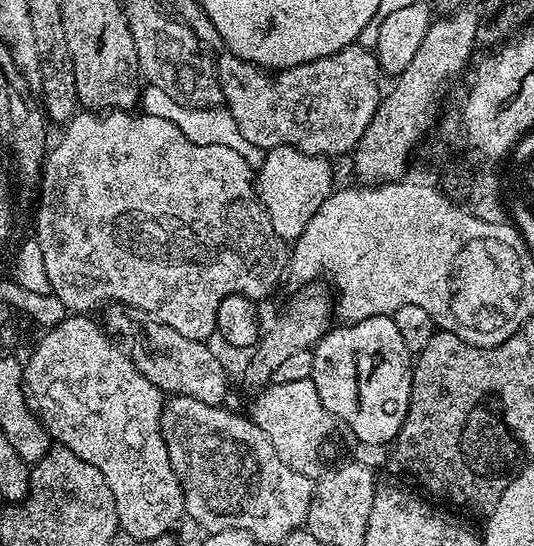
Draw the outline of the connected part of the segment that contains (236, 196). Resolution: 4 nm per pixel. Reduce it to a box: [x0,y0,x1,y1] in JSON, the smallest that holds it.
[33,109,288,340]

